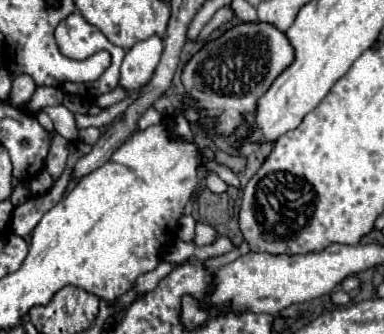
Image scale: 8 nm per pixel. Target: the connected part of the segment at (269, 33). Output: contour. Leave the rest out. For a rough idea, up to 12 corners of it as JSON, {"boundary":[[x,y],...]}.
{"boundary":[[239,24],[207,42],[183,84],[215,134],[293,62],[271,24]]}

